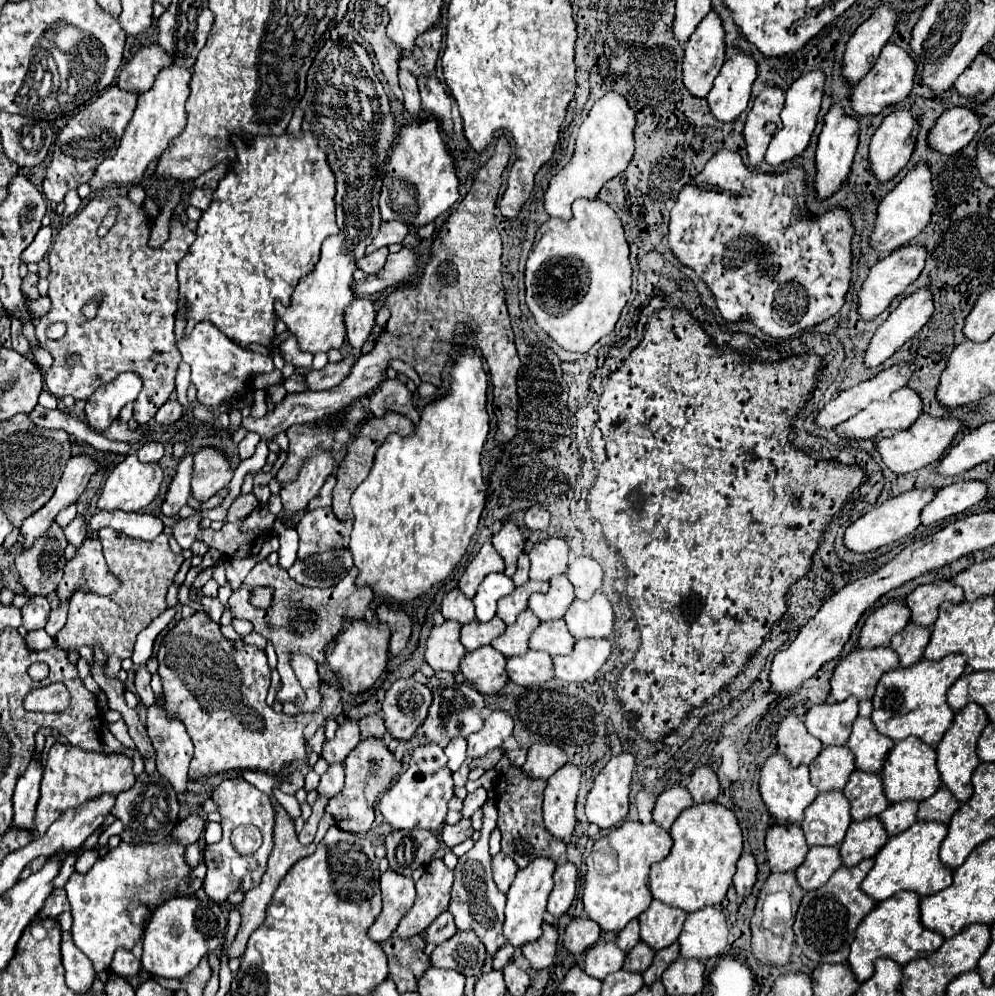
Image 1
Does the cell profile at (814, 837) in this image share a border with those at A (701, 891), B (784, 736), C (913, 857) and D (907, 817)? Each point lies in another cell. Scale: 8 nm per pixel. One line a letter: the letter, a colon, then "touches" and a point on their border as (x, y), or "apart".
A: apart
B: apart
C: apart
D: apart

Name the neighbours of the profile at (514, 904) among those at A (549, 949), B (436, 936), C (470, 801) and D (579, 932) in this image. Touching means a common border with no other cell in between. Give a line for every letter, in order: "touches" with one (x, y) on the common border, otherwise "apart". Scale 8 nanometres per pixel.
A: touches (537, 938)
B: apart
C: apart
D: apart

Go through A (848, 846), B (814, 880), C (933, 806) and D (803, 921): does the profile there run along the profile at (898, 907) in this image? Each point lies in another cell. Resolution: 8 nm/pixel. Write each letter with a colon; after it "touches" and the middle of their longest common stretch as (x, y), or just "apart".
A: apart
B: apart
C: apart
D: touches (854, 932)

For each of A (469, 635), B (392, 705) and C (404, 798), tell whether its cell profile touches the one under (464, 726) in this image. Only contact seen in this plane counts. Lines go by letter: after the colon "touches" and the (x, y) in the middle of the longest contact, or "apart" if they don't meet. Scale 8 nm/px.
A: apart
B: touches (430, 703)
C: touches (437, 743)

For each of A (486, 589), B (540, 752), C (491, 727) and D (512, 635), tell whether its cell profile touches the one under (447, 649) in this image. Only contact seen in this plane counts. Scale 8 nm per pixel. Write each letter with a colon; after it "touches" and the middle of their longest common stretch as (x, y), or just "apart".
A: apart
B: apart
C: apart
D: apart

